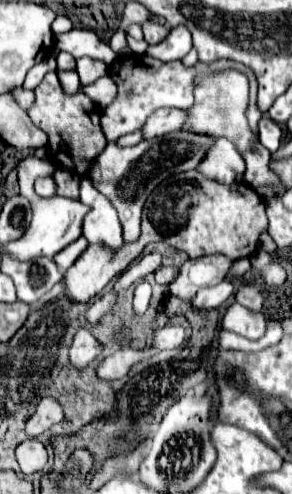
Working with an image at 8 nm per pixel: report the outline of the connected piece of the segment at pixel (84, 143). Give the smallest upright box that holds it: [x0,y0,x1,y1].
[27,72,107,174]

